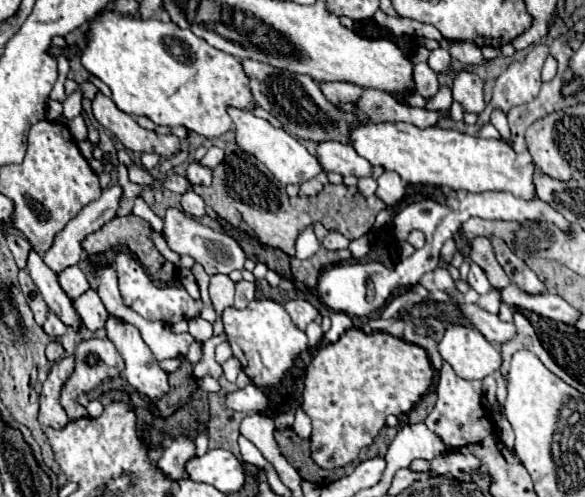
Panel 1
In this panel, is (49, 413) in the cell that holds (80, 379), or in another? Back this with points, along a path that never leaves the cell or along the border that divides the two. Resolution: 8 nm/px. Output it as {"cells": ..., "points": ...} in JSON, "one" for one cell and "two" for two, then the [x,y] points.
{"cells":"two","points":[[71,420],[64,407],[62,407],[60,399],[61,390],[64,388],[65,382],[70,378],[75,367],[73,356]]}

